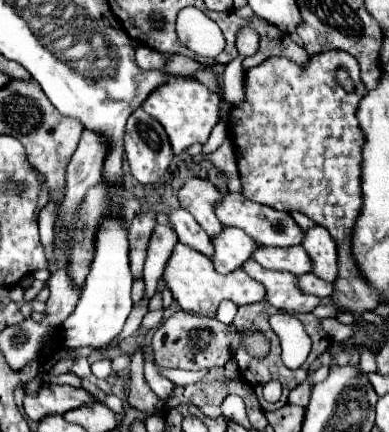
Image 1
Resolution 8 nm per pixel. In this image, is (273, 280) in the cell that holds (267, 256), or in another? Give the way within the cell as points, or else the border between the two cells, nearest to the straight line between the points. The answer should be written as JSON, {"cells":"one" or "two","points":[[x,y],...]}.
{"cells":"two","points":[[252,258],[255,261],[257,261],[259,265],[262,265],[265,269],[288,271],[289,273],[293,273],[293,275],[296,275]]}

